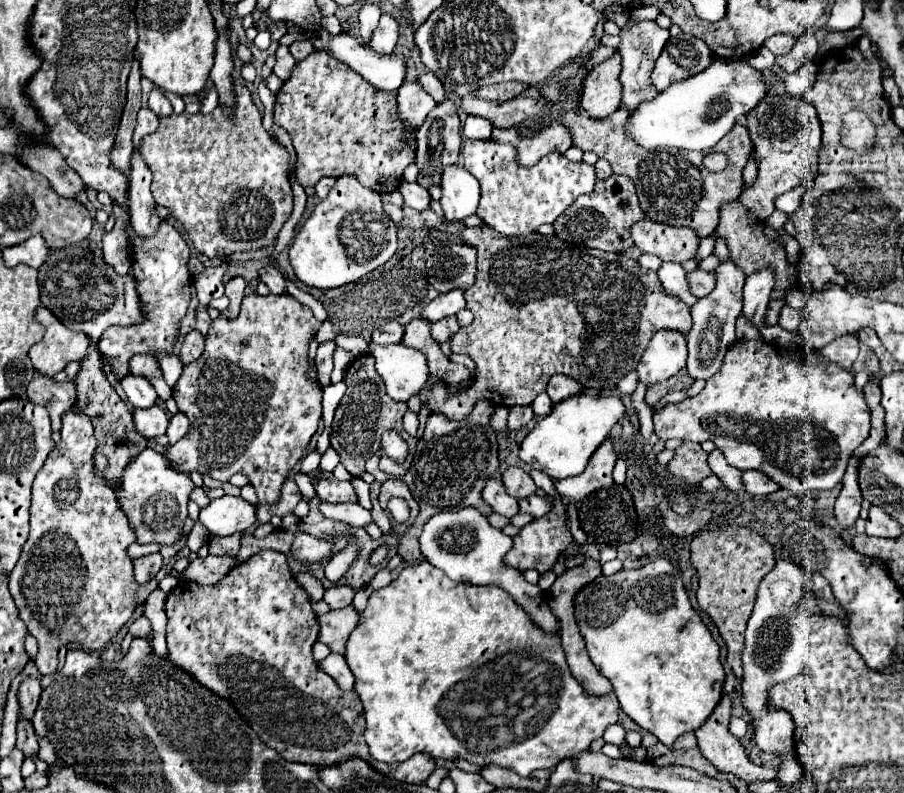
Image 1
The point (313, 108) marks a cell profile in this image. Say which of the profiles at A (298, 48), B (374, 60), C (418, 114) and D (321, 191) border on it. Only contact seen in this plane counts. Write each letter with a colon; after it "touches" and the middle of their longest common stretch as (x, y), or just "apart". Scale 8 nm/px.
A: touches (305, 56)
B: touches (354, 70)
C: touches (397, 108)
D: touches (325, 176)

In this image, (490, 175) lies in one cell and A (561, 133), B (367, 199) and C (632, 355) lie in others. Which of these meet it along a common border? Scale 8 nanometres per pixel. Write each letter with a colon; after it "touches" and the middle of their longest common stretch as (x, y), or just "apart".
A: touches (516, 153)
B: apart
C: touches (507, 235)

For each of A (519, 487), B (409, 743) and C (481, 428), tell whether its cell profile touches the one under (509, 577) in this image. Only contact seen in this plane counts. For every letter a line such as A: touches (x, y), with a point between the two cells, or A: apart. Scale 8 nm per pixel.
A: apart
B: touches (493, 585)
C: touches (444, 511)

